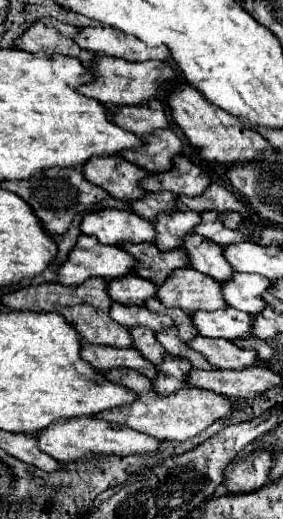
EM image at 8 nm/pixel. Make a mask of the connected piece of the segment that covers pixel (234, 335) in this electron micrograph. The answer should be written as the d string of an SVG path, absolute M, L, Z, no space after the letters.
M233 307L221 311L197 311L191 319L203 337L223 337L231 341L253 337L255 317Z

